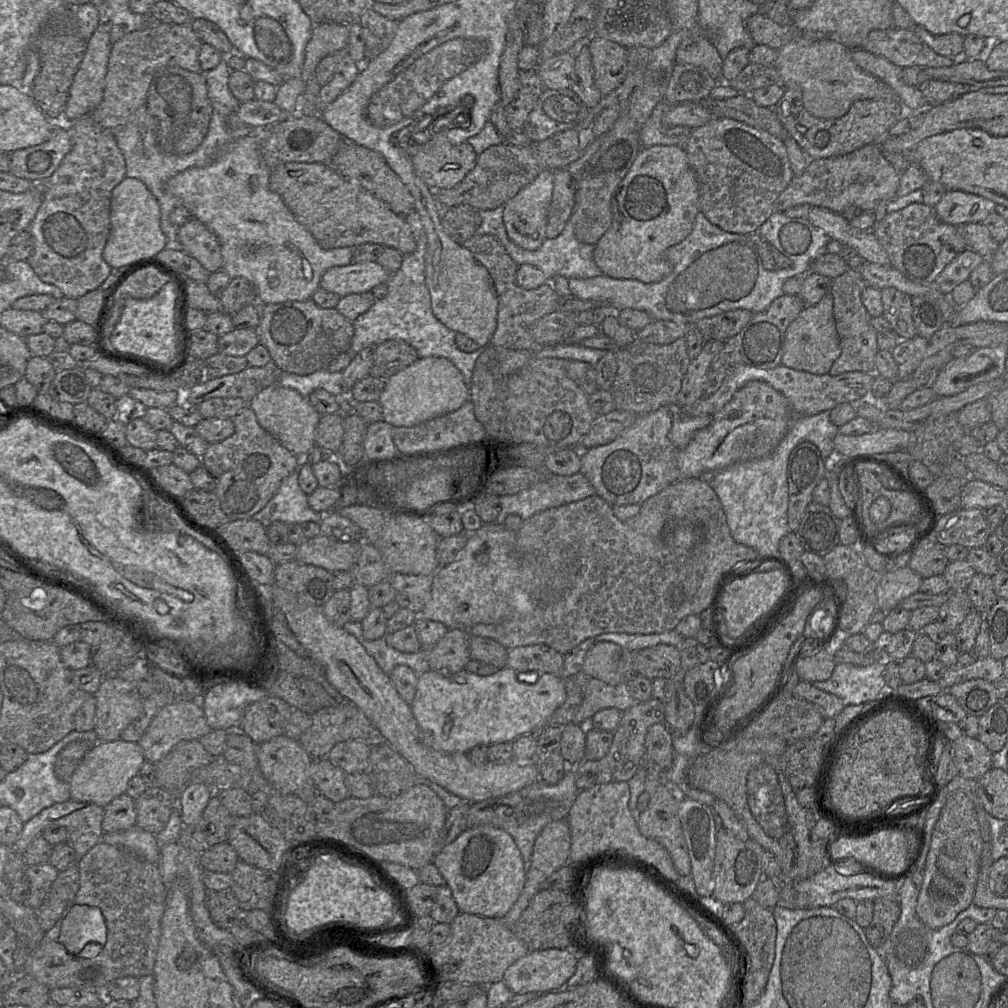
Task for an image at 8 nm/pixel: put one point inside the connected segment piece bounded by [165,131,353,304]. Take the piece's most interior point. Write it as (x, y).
(261, 240)

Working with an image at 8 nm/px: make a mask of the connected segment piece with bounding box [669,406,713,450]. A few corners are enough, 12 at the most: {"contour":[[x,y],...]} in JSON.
{"contour":[[672,406],[669,439],[682,450],[694,434],[712,422],[711,415],[689,417]]}

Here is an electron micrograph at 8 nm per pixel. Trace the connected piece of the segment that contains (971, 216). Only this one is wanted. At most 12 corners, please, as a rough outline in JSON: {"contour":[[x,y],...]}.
{"contour":[[948,190],[934,207],[951,225],[982,223],[986,198]]}

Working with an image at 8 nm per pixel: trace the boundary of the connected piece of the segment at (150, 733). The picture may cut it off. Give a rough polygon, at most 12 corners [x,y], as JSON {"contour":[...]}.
{"contour":[[199,701],[157,712],[138,744],[157,764],[211,730]]}

